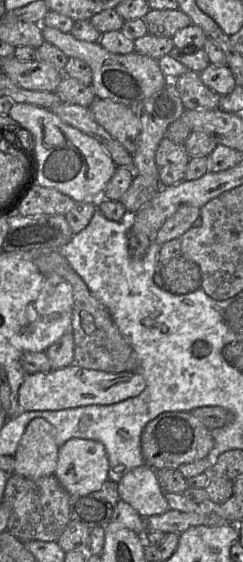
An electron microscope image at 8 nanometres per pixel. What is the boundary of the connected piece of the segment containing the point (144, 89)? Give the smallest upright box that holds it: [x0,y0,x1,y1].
[41,25,167,110]

